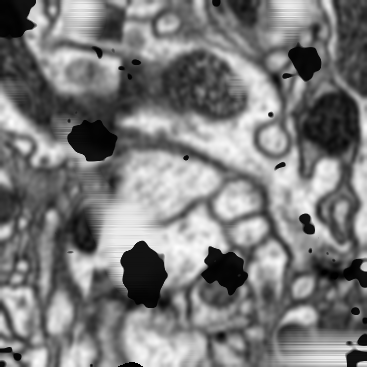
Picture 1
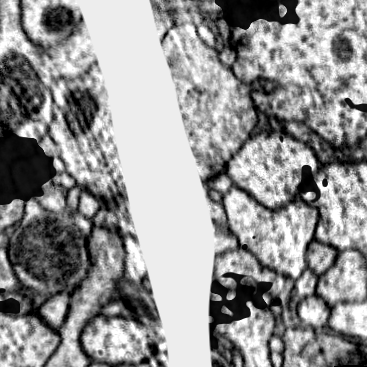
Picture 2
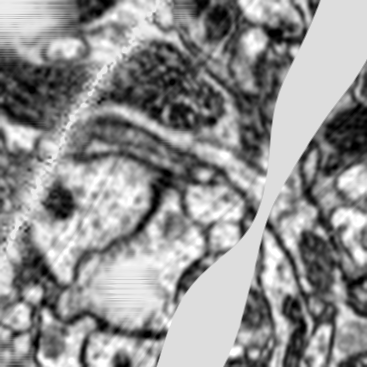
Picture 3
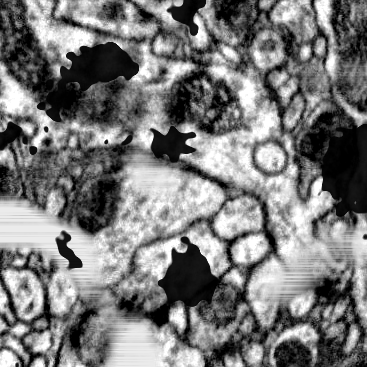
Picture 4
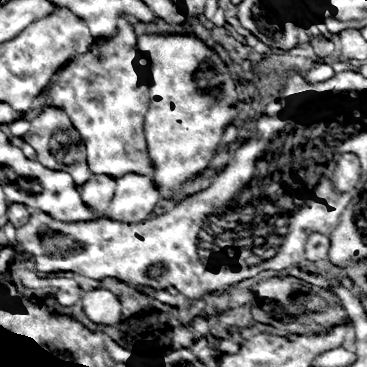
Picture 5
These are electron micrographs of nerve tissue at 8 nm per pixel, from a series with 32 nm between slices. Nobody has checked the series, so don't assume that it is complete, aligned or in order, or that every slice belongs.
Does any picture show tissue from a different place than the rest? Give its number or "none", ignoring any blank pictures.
2

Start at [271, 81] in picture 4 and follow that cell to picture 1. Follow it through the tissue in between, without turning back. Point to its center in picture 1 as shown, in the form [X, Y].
[274, 62]

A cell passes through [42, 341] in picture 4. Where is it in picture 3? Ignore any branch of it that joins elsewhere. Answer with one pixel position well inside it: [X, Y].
[17, 316]

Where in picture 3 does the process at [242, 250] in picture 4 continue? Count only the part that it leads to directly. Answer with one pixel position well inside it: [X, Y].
[225, 238]

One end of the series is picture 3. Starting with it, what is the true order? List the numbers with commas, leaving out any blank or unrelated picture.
3, 5, 1, 4

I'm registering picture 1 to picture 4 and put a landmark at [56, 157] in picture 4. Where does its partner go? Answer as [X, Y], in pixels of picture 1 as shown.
[54, 175]

